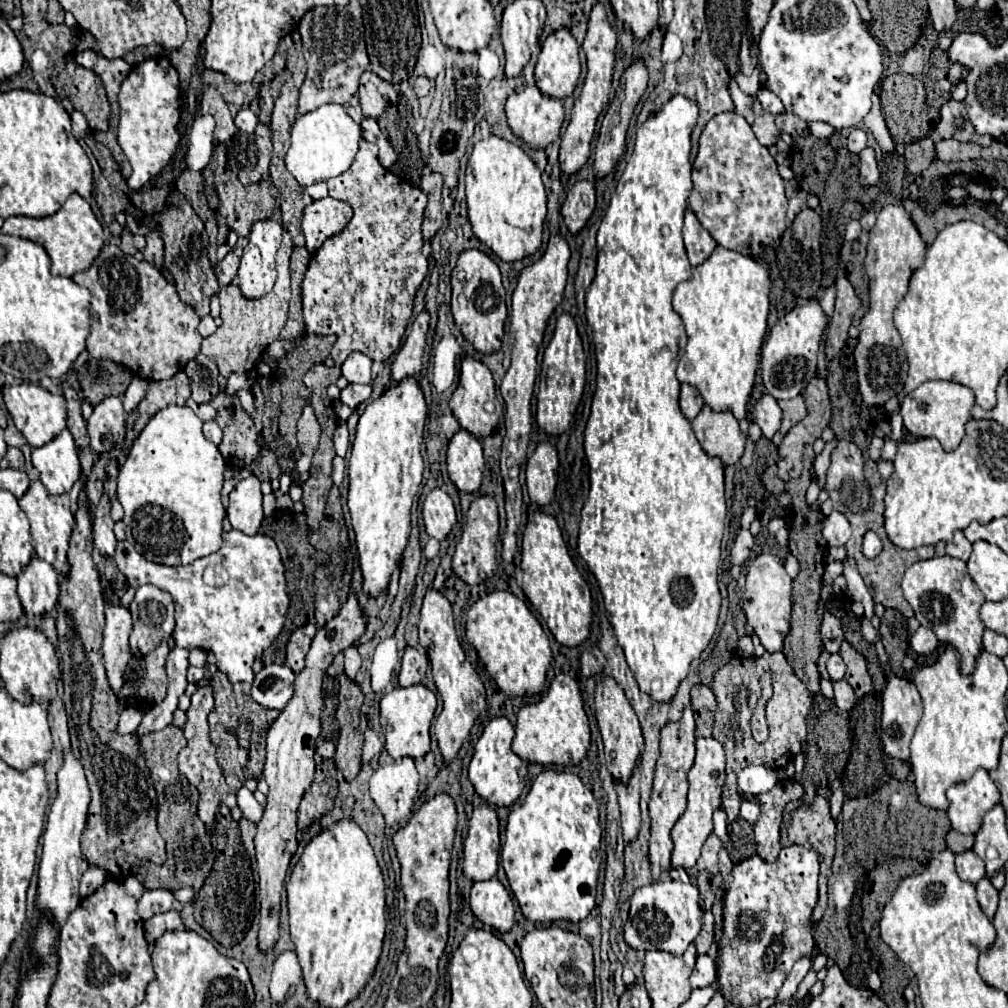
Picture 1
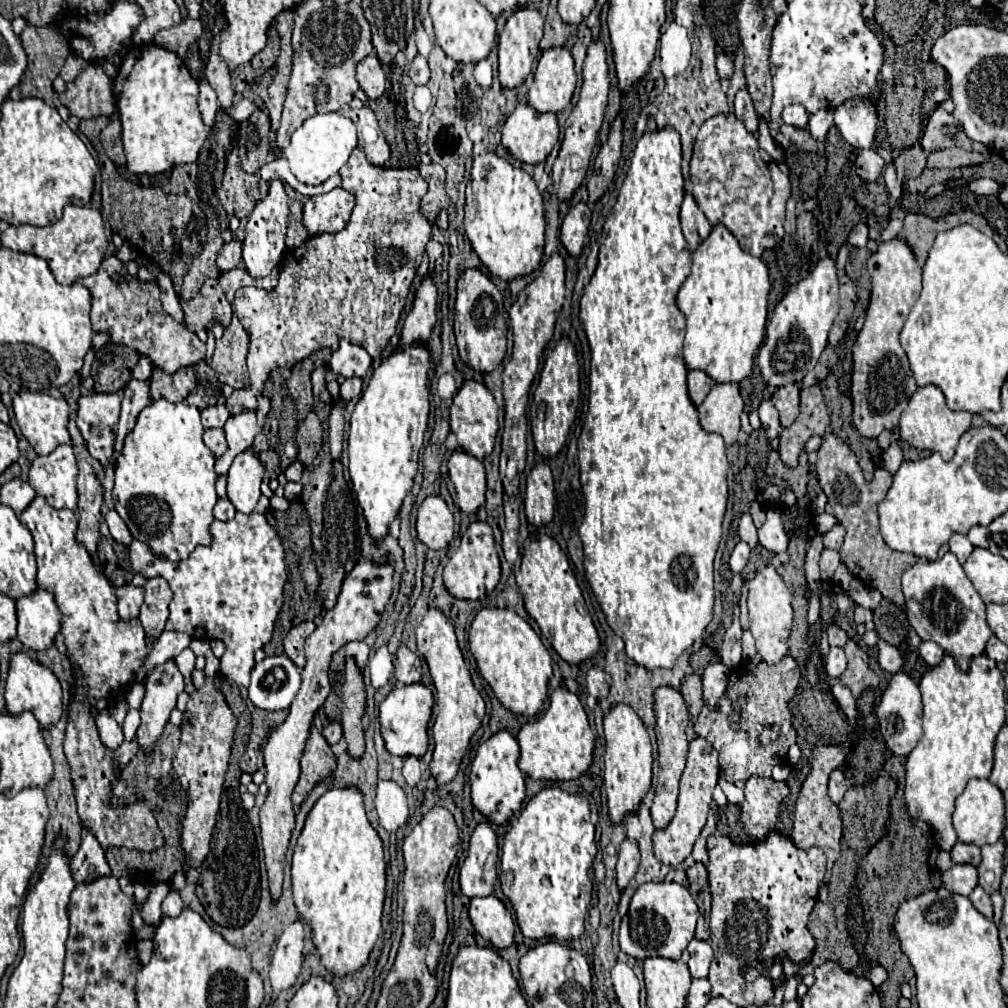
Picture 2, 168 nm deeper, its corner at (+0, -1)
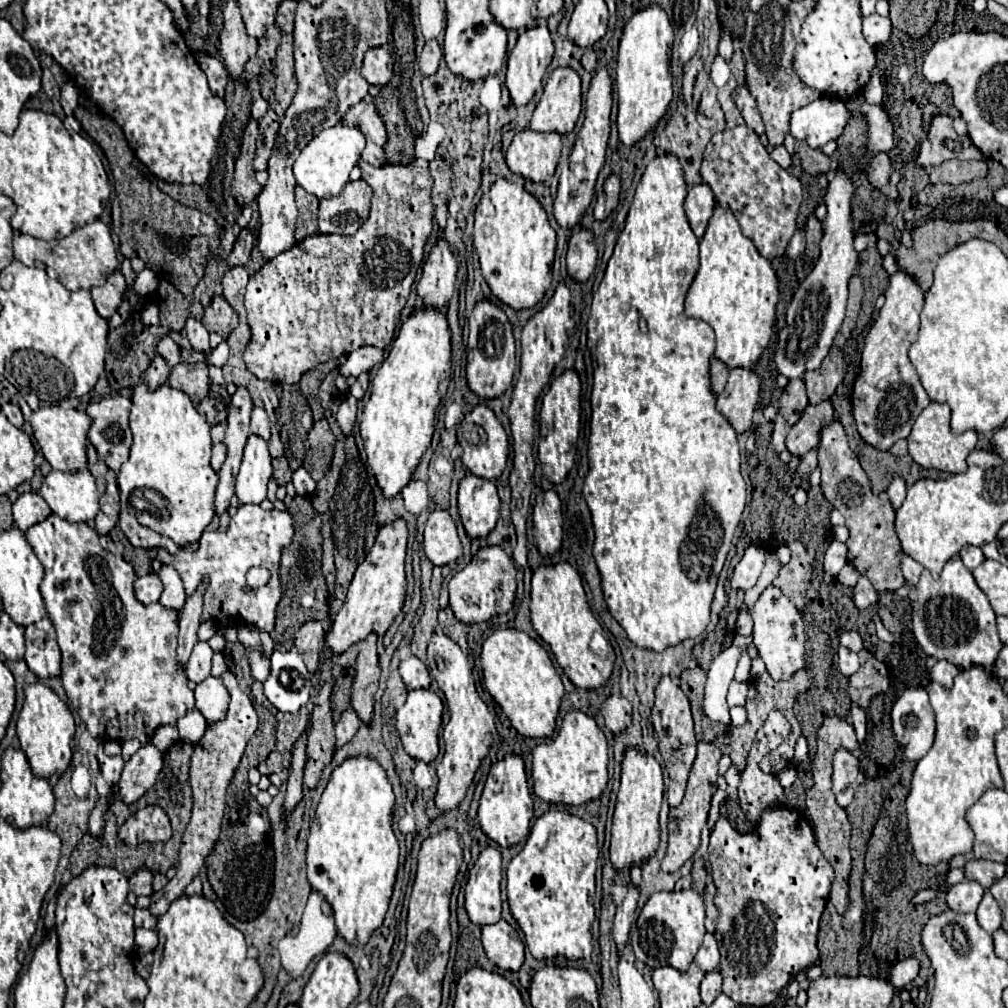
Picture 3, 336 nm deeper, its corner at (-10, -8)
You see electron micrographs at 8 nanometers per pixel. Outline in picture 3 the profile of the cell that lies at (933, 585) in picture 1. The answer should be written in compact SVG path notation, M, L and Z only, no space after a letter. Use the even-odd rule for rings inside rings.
M960 559L950 561L938 579L934 579L928 569L922 571L920 581L914 587L912 631L926 655L946 659L960 669L970 669L974 665L990 669L1002 649L996 613Z

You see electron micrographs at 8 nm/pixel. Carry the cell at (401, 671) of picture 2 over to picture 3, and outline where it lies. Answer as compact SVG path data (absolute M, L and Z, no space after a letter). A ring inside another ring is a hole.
M408 657L400 663L400 675L406 683L406 689L412 691L412 689L428 689L430 687L430 675L428 675L428 669L426 665L418 659L418 657Z

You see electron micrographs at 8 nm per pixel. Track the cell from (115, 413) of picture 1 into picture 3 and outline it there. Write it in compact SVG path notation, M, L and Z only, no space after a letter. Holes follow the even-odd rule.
M122 395L106 397L102 401L90 403L86 413L92 417L92 427L88 431L90 443L96 447L98 457L118 473L122 463L128 461L132 433L128 427L132 401Z

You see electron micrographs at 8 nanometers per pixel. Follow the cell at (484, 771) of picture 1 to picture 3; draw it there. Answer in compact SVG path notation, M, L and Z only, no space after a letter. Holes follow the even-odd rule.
M510 753L504 759L496 761L488 773L488 779L480 797L480 807L478 807L478 819L480 819L480 825L484 825L482 831L500 847L512 847L520 843L524 837L528 837L532 815L534 815L534 803L526 781L524 761L520 755Z

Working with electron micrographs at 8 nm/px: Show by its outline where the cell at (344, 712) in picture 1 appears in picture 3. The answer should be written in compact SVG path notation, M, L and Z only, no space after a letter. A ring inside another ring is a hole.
M368 635L360 641L360 653L356 661L356 679L352 683L352 709L358 713L364 725L370 725L372 707L374 707L374 693L378 691L378 677L380 665L376 655L376 635Z

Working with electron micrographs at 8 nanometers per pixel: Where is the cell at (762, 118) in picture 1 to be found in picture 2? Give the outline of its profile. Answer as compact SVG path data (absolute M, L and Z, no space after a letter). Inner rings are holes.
M740 88L736 92L734 114L744 122L744 126L746 126L748 132L756 132L758 130L758 116L756 116L756 110L752 106L752 98L750 98L750 94L748 94L746 88Z

